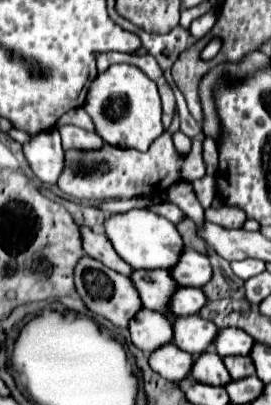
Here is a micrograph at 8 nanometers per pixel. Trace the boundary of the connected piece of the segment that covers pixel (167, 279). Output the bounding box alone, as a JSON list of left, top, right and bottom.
[131,269,181,317]

